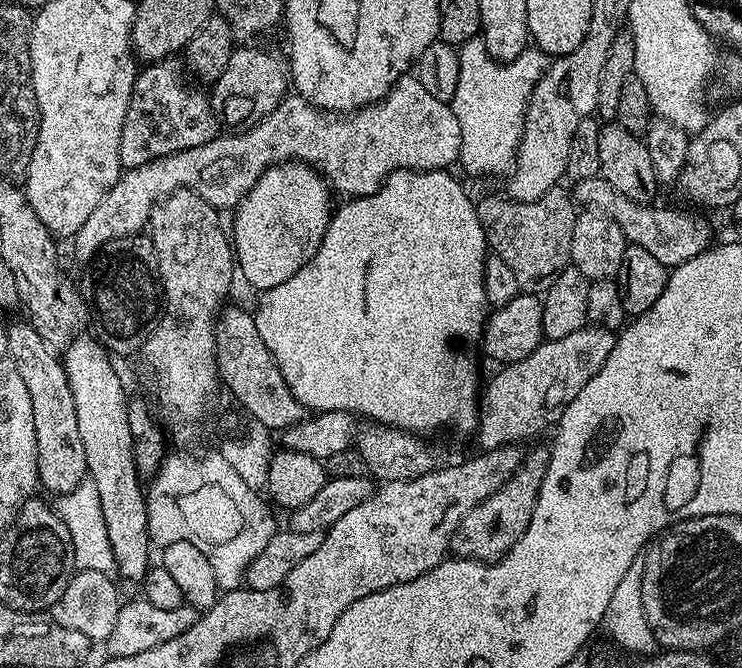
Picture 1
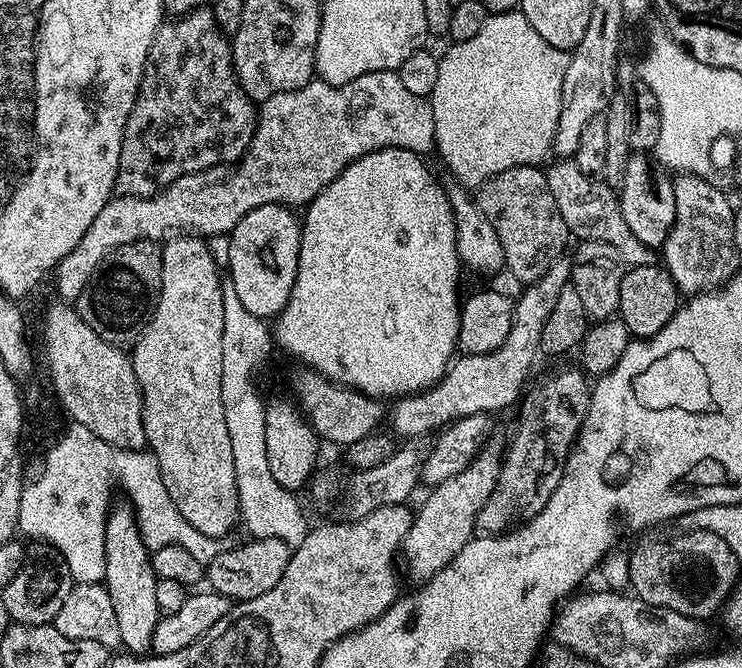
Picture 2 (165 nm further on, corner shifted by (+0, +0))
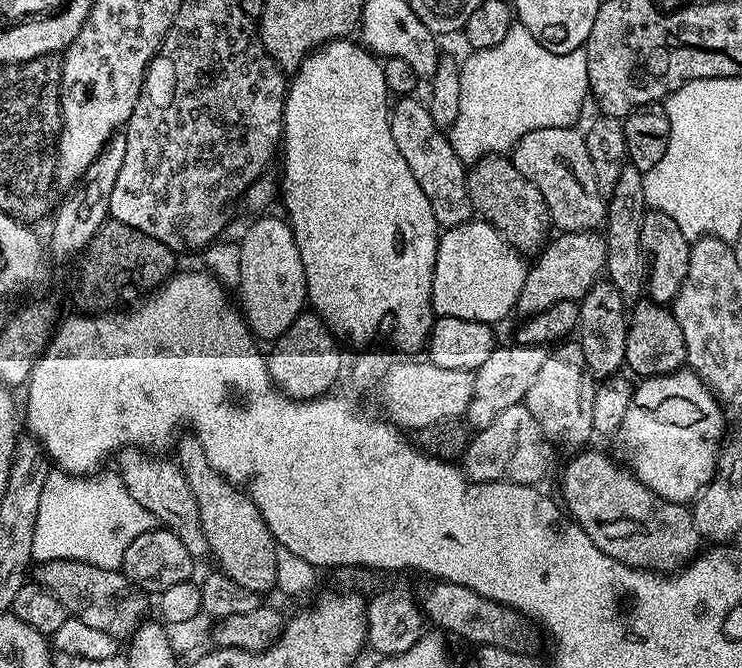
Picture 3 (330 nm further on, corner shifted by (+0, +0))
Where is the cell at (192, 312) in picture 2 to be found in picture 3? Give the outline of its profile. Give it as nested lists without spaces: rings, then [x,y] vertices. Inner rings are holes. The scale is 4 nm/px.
[[[181,435],[175,445],[175,452],[180,473],[186,478],[194,494],[194,502],[198,504],[198,518],[202,534],[206,536],[211,559],[214,558],[220,563],[217,564],[219,571],[247,592],[272,592],[276,587],[275,562],[278,545],[270,534],[258,506],[254,506],[252,497],[230,483],[222,474],[218,474],[214,466],[210,466],[195,436]]]

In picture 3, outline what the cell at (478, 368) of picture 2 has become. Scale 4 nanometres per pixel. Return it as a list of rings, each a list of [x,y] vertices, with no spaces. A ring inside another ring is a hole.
[[[599,231],[560,232],[553,235],[539,249],[540,257],[531,261],[526,282],[518,294],[515,311],[521,317],[533,316],[536,312],[554,306],[554,302],[563,300],[583,300],[588,290],[601,279],[606,262],[606,242]],[[553,239],[553,240],[552,240]],[[552,240],[552,241],[551,241]]]

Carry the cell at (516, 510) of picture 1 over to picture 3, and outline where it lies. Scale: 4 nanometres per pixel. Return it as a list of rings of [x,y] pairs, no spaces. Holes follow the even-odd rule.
[[[567,340],[549,351],[546,361],[534,377],[534,382],[530,382],[530,390],[526,390],[522,402],[549,441],[561,440],[562,443],[569,444],[572,450],[580,450],[594,436],[592,415],[595,393],[594,377],[586,366],[580,342]]]

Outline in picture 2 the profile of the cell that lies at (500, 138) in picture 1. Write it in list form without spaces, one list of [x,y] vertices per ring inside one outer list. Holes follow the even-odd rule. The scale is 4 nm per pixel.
[[[519,10],[510,12],[493,12],[486,18],[486,23],[474,38],[457,40],[449,43],[449,48],[445,50],[444,56],[439,57],[440,65],[438,66],[438,78],[434,81],[434,90],[430,97],[432,113],[434,114],[434,128],[436,130],[436,147],[435,151],[440,152],[444,159],[444,164],[453,172],[455,179],[459,181],[464,188],[468,190],[479,189],[480,185],[485,184],[490,178],[502,174],[502,170],[510,170],[514,166],[526,166],[527,164],[539,165],[540,159],[547,152],[553,151],[556,142],[556,131],[558,130],[558,118],[562,110],[562,84],[566,78],[566,68],[568,66],[569,53],[563,48],[550,46],[530,22],[526,22],[524,13]]]

